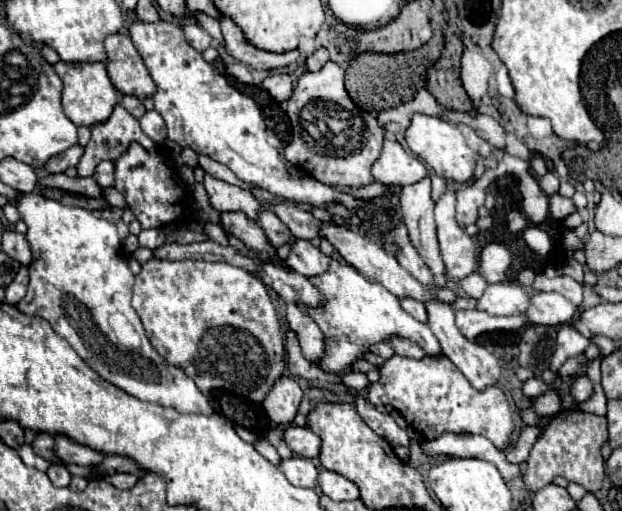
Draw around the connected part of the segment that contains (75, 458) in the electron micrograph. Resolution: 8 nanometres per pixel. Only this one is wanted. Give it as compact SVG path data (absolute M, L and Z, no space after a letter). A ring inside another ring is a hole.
M63 434L55 436L55 450L57 450L57 456L61 458L61 462L65 462L65 464L97 466L105 458L105 454L101 454L89 446L77 444L69 436L63 436Z

